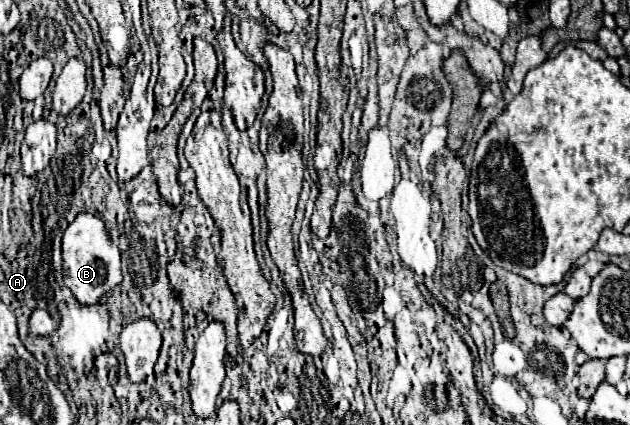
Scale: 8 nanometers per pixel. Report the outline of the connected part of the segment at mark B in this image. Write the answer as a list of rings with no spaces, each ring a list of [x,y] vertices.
[[[80,213],[64,231],[62,237],[62,261],[64,261],[64,285],[74,293],[80,305],[94,305],[100,297],[122,283],[120,251],[110,239],[106,225],[100,217]]]

